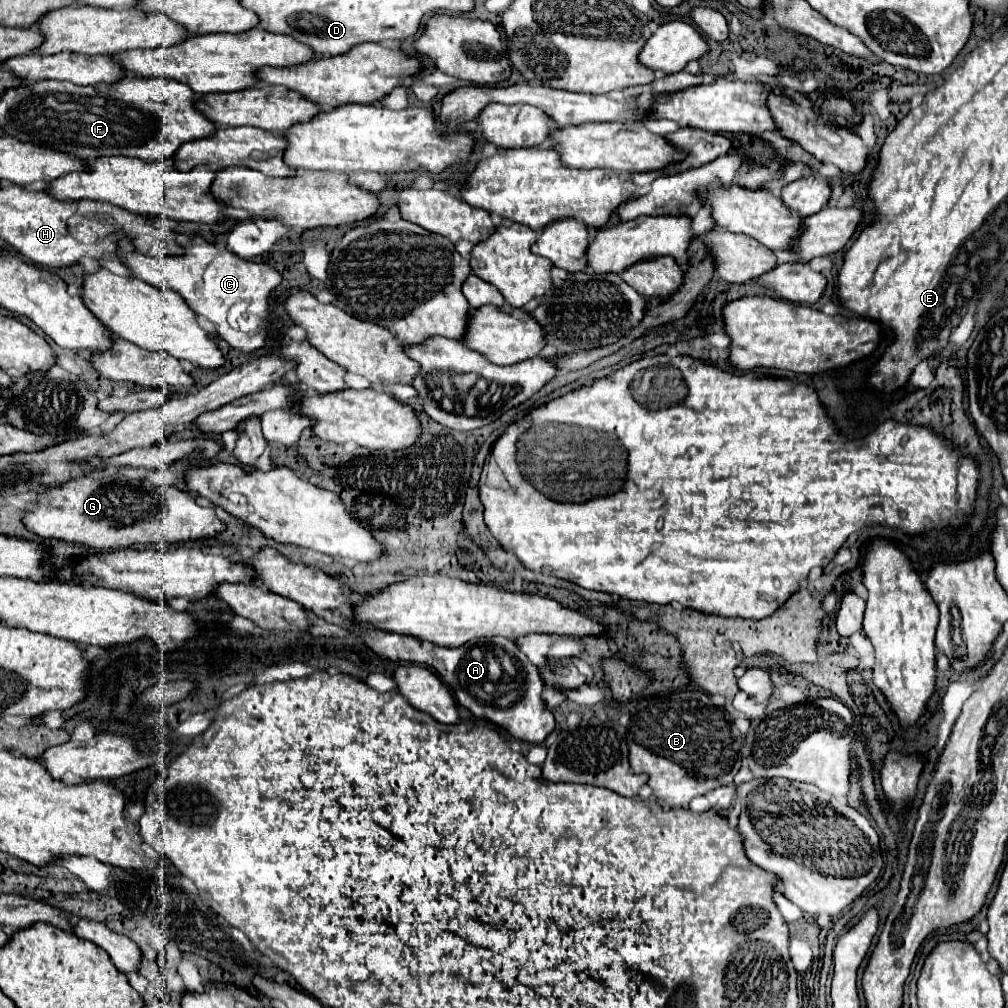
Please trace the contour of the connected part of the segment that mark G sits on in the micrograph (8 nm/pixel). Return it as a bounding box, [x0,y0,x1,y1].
[23,473,227,551]

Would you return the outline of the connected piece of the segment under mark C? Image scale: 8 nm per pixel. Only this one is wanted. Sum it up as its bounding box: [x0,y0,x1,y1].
[119,239,283,353]

